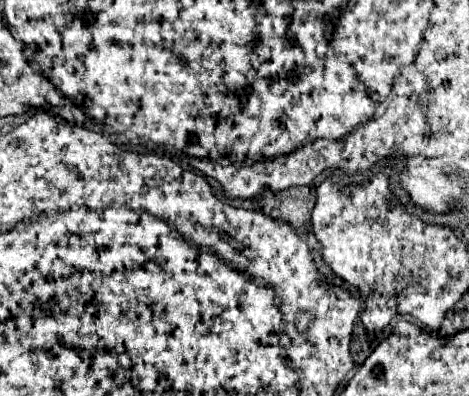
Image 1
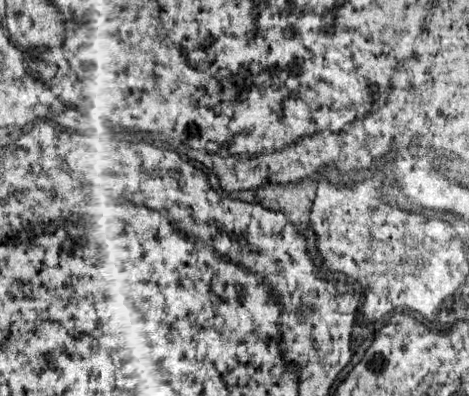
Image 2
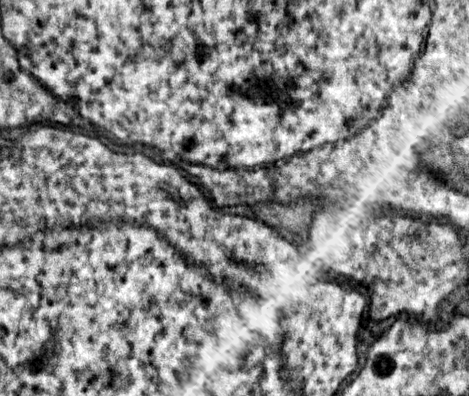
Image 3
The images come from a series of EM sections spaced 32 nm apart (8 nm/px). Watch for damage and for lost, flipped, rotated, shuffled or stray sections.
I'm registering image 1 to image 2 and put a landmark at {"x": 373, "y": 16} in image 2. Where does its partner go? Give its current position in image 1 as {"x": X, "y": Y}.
{"x": 374, "y": 24}

